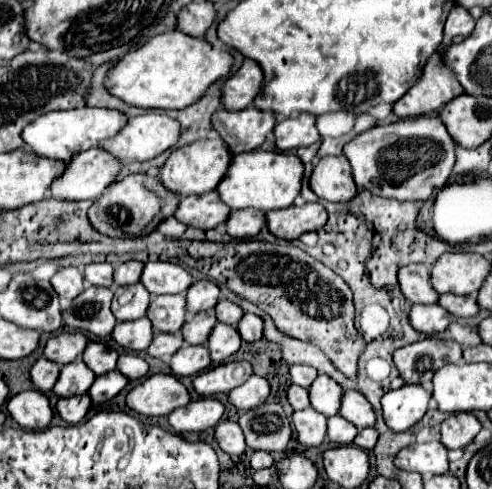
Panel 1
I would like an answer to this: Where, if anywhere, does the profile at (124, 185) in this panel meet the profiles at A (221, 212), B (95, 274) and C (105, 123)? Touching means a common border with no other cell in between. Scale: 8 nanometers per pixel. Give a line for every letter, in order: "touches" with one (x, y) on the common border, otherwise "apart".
A: touches (176, 206)
B: apart
C: apart

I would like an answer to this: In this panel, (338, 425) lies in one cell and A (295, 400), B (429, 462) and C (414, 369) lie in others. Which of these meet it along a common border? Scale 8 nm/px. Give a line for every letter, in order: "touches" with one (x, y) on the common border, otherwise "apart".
A: apart
B: apart
C: apart

